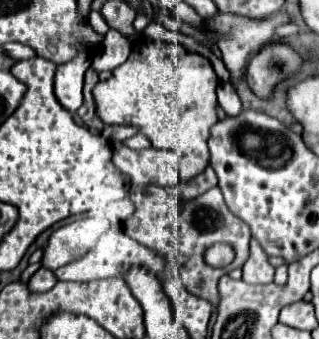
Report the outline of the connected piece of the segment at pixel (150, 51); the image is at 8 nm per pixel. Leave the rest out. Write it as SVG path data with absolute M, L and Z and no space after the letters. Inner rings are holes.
M148 41L145 44L133 43L132 49L136 48L130 58L118 66L112 72L112 78L98 82L92 90L94 96L94 106L96 106L96 116L104 124L130 124L136 126L140 134L144 134L154 148L160 150L172 150L180 158L180 182L186 184L204 168L210 164L210 154L208 154L208 134L210 128L218 122L218 100L216 100L216 86L218 86L218 76L210 64L208 58L186 50L182 44L167 44L162 42Z

